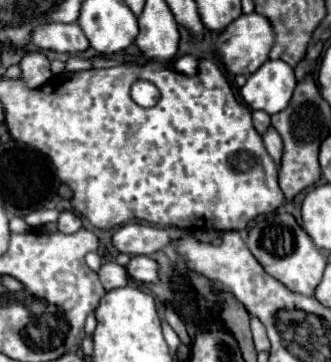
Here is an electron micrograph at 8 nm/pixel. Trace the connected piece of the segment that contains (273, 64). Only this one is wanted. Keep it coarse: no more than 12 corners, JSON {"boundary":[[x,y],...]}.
{"boundary":[[266,60],[240,90],[252,110],[276,114],[296,86],[294,68]]}

